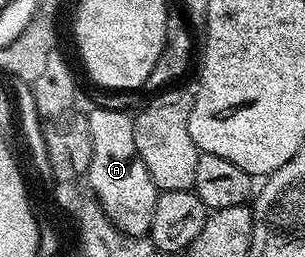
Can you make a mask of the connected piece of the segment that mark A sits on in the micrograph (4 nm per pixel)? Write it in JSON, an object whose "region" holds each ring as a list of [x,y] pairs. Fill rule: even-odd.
{"region":[[[96,108],[93,112],[87,113],[90,122],[90,142],[94,142],[94,154],[92,155],[92,164],[88,167],[86,183],[92,187],[91,195],[96,203],[102,206],[102,210],[114,222],[114,226],[120,232],[130,238],[142,238],[148,236],[150,222],[154,222],[154,206],[158,190],[150,178],[150,170],[146,170],[146,162],[136,153],[134,146],[134,126],[132,125],[133,117],[127,116],[124,112],[119,112],[116,108]]]}

